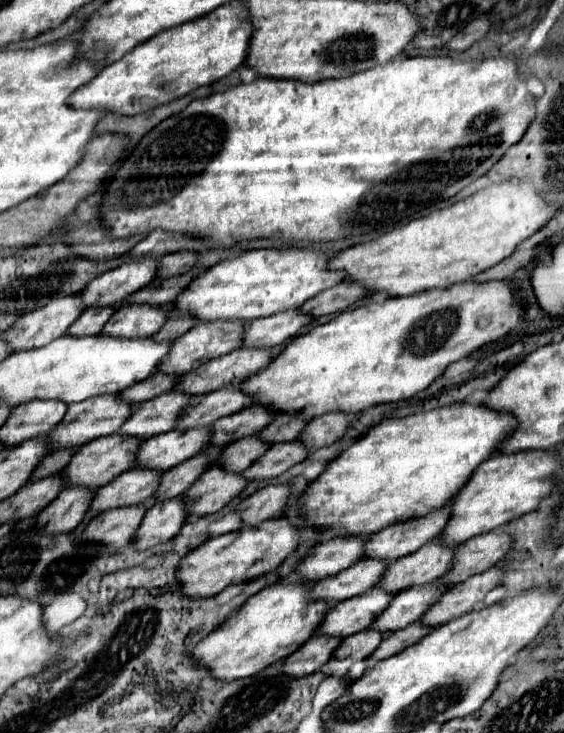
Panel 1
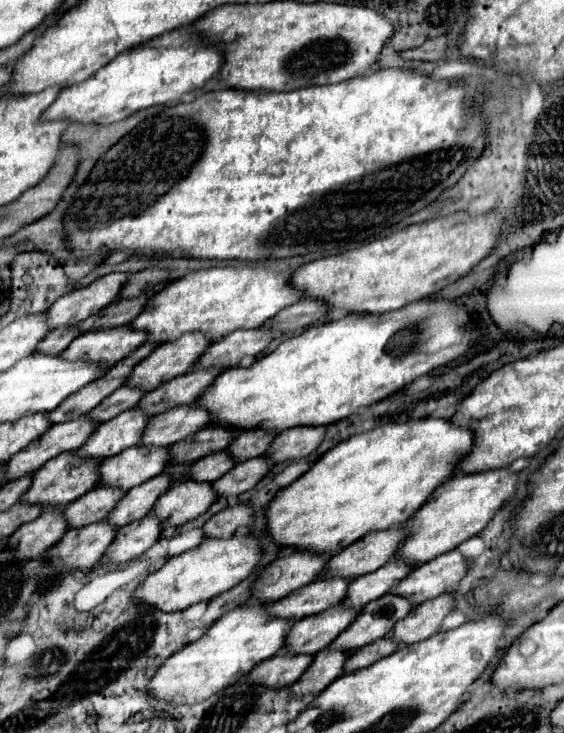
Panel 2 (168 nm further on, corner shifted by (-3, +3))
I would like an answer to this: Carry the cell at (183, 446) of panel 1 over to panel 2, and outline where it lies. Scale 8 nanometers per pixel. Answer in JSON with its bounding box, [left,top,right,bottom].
[100,446,170,490]

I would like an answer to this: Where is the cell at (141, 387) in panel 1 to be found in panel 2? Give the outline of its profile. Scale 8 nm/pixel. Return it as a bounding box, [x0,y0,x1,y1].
[90,384,144,422]

